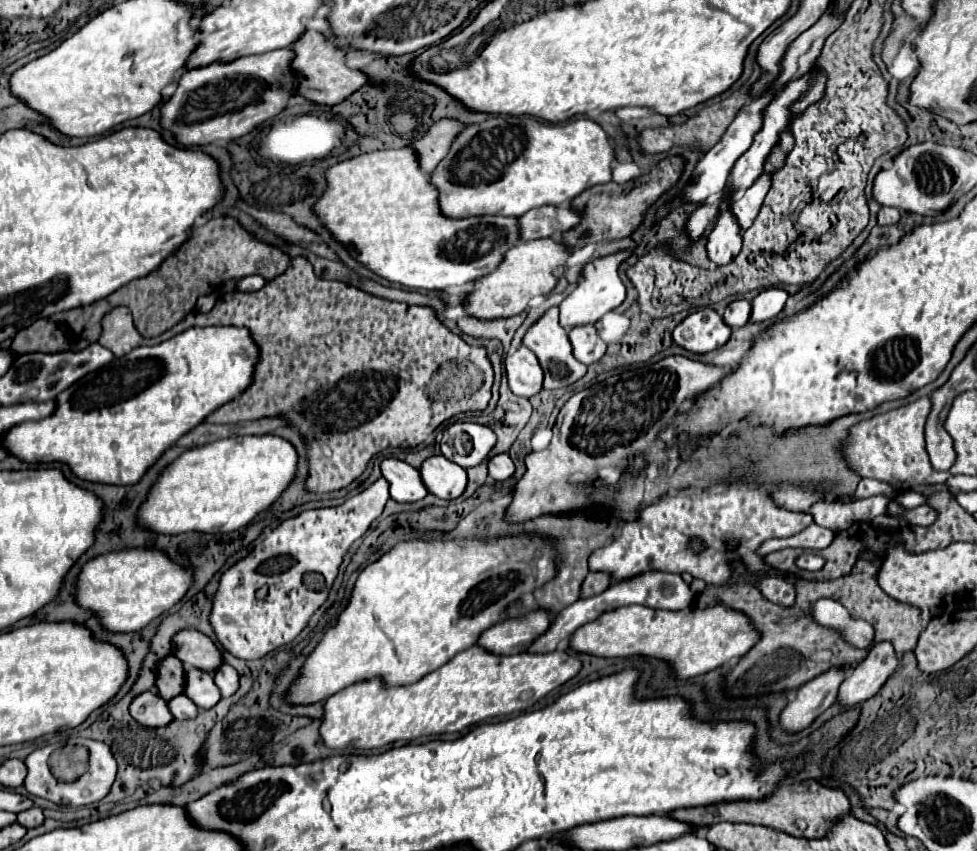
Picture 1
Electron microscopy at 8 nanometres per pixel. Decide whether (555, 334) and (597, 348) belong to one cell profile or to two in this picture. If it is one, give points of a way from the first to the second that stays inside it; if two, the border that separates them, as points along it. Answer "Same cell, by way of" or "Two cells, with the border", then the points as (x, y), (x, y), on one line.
Two cells, with the border (568, 330), (568, 336), (570, 342), (572, 343), (574, 356), (578, 360), (581, 360), (584, 364), (588, 365)

